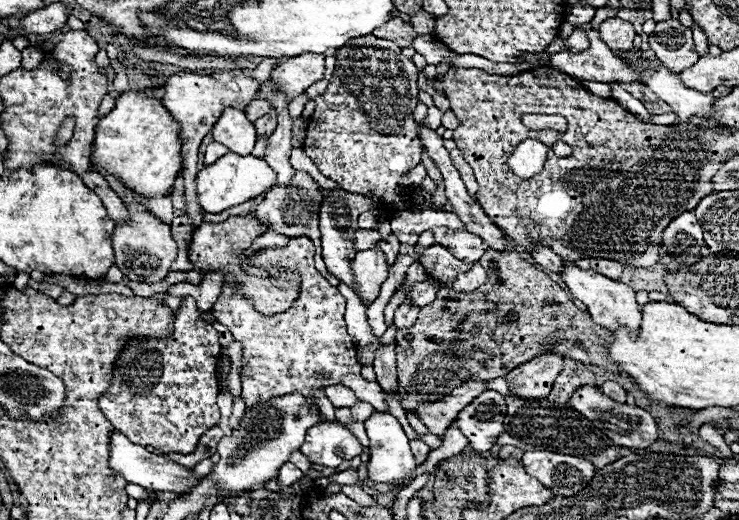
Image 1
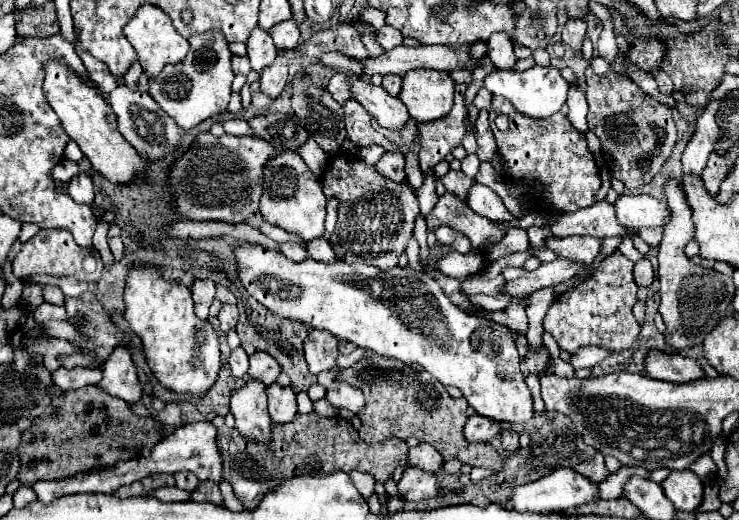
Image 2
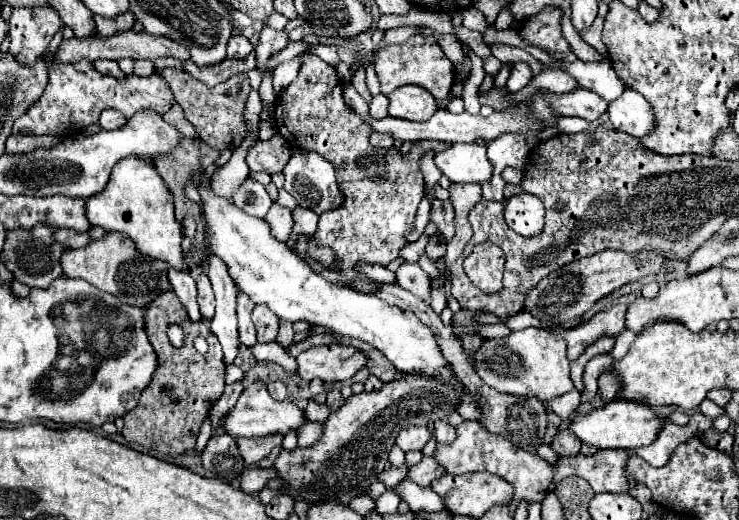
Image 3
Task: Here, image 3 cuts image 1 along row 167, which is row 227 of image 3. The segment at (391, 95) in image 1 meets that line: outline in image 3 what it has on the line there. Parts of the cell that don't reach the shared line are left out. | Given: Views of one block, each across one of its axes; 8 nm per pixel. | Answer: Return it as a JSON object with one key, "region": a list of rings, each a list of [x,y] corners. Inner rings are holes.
{"region":[[[304,54],[296,80],[282,94],[278,94],[278,100],[274,106],[274,122],[278,132],[286,138],[286,142],[290,142],[290,146],[318,152],[322,158],[334,164],[338,188],[344,196],[344,202],[336,210],[320,214],[318,230],[310,236],[310,244],[326,246],[336,254],[334,264],[322,266],[310,256],[302,256],[302,260],[324,280],[350,286],[352,280],[362,276],[360,272],[356,272],[356,264],[364,262],[364,264],[388,266],[396,256],[400,256],[400,250],[408,244],[406,236],[414,230],[414,216],[416,216],[418,202],[422,198],[424,178],[422,178],[418,160],[414,160],[410,154],[402,154],[396,146],[388,150],[370,146],[368,136],[372,130],[368,126],[362,126],[360,116],[354,116],[354,112],[346,108],[342,100],[342,80],[336,74],[336,70],[324,60],[320,60],[316,54]]]}

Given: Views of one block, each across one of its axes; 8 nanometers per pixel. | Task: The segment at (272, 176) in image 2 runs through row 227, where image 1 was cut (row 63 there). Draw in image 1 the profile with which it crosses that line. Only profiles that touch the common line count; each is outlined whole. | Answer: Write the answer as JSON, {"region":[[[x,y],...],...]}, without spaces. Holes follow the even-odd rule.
{"region":[[[304,52],[298,56],[286,58],[272,70],[270,82],[274,84],[274,90],[284,94],[288,102],[294,100],[308,86],[324,78],[325,57],[325,54]]]}

